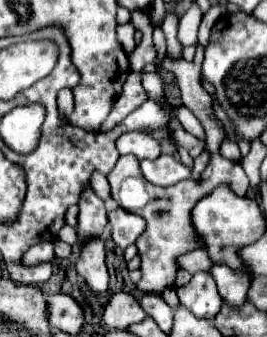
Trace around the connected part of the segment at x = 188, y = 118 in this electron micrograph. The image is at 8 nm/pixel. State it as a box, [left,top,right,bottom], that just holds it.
[177,105,205,141]

